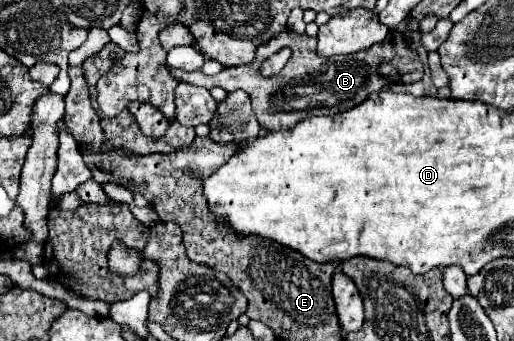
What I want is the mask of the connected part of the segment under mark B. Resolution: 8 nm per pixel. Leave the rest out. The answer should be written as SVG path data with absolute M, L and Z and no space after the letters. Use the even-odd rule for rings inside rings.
M284 29L280 35L276 35L276 39L268 41L268 45L282 45L282 47L286 45L292 49L292 57L286 63L284 71L280 75L274 75L268 79L264 79L258 73L258 67L264 61L264 45L260 45L256 49L256 59L252 63L240 65L240 67L226 67L214 77L206 77L206 75L202 75L202 71L192 71L192 73L178 71L178 69L170 69L170 71L176 79L200 85L204 89L212 89L214 85L218 85L218 87L226 89L228 93L238 91L238 89L246 91L252 99L252 111L254 111L260 127L264 127L268 131L290 129L298 121L302 121L304 117L336 115L336 113L356 107L358 103L368 99L372 93L378 93L384 87L390 87L390 79L382 77L378 73L380 65L384 65L384 63L390 63L392 67L398 69L398 83L402 83L402 85L416 83L424 77L424 65L422 65L418 53L408 47L406 35L400 31L390 31L382 43L378 43L370 49L364 49L356 55L340 55L340 57L330 57L330 59L316 55L316 45L314 45L312 37L308 37L306 33L298 35L292 29Z

